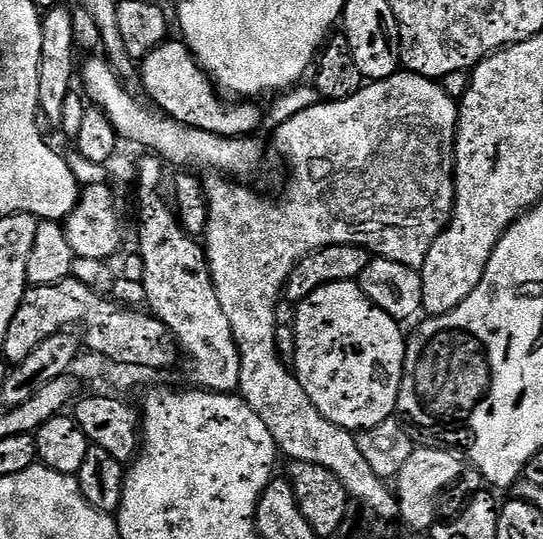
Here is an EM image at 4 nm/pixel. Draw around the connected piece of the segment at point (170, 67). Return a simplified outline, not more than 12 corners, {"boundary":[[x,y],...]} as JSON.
{"boundary":[[180,39],[140,61],[144,95],[180,124],[253,136],[253,105],[222,98]]}

